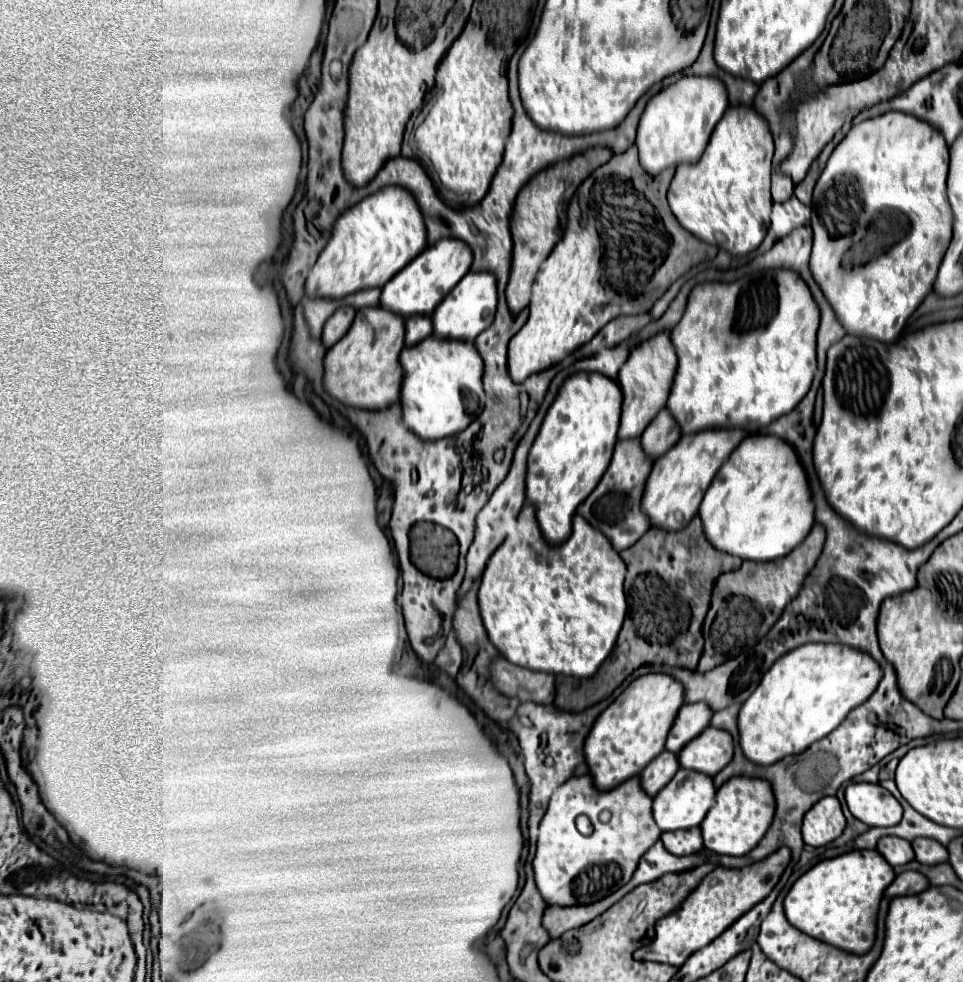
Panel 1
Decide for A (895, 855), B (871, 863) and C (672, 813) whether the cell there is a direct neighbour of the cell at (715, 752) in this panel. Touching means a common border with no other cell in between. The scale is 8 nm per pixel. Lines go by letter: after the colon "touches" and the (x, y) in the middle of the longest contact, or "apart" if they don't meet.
A: apart
B: apart
C: touches (696, 771)

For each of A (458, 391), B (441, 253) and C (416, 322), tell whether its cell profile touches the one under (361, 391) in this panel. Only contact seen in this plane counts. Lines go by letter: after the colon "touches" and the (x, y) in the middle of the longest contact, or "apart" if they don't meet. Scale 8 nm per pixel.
A: touches (403, 374)
B: touches (391, 311)
C: touches (404, 331)

